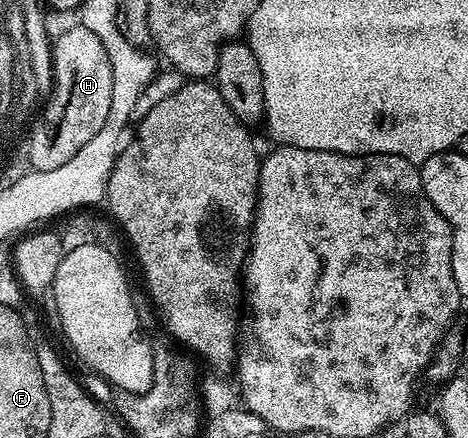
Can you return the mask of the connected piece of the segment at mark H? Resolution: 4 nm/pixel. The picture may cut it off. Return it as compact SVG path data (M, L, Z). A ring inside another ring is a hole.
M75 26L66 28L52 40L53 55L53 87L49 97L50 105L42 116L42 121L33 125L32 159L36 170L56 170L56 166L64 166L80 146L85 146L108 119L108 110L112 107L112 62L108 62L108 50L104 50L104 42L92 34L92 30Z

